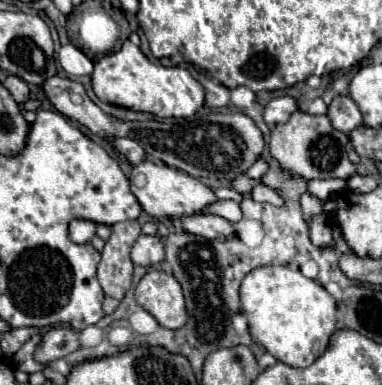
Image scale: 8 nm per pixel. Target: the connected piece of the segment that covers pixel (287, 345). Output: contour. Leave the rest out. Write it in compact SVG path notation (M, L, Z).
M258 267L250 271L240 287L242 313L248 319L248 329L252 341L262 345L272 357L290 365L290 367L310 367L328 347L330 335L336 331L336 301L328 295L328 291L312 279L306 279L298 269L292 267Z

